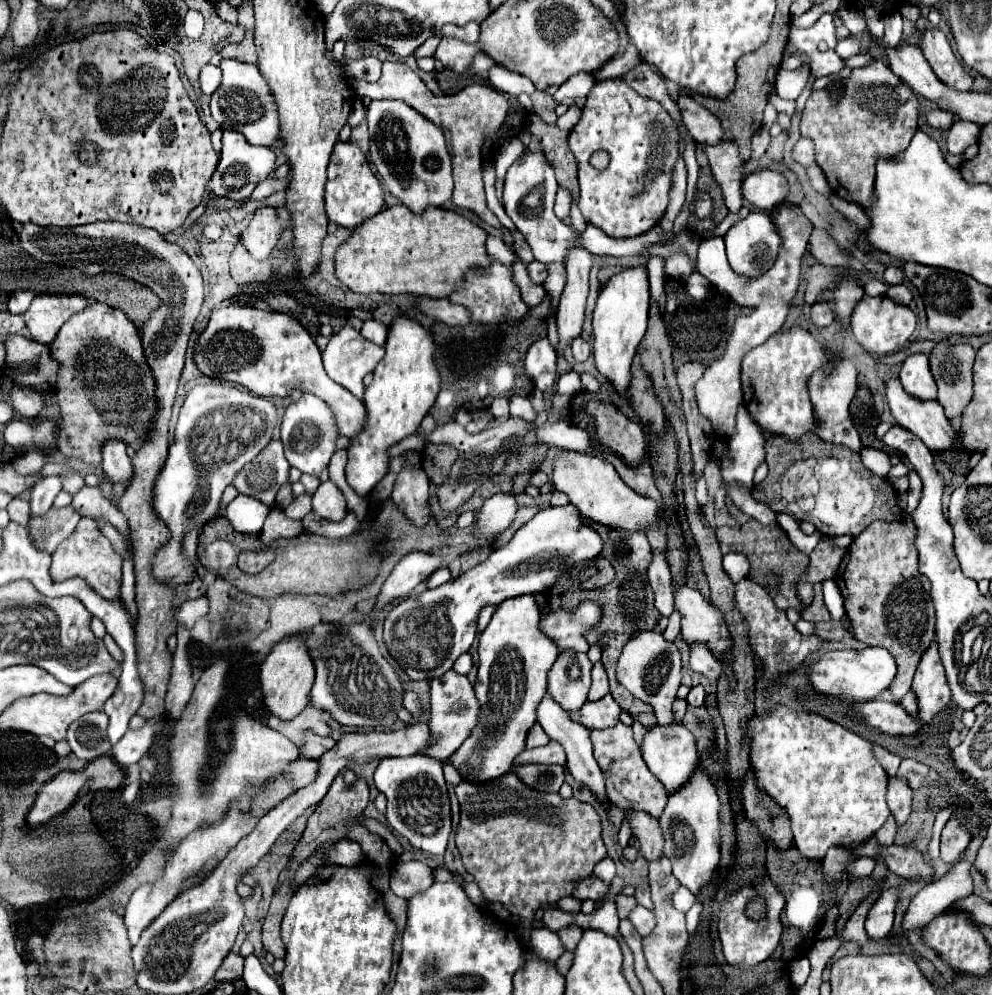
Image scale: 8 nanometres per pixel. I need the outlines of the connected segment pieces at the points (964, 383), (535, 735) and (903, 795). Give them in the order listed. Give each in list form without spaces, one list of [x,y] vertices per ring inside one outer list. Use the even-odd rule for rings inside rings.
[[[947,336],[935,338],[935,346],[929,354],[929,368],[931,368],[931,374],[937,382],[937,386],[939,386],[939,398],[937,400],[945,408],[945,414],[949,416],[949,420],[959,416],[973,396],[973,376],[971,376],[973,362],[975,362],[975,350],[971,348],[971,344],[965,344],[965,342],[949,344]]]
[[[535,722],[535,726],[531,728],[531,732],[527,734],[527,748],[537,748],[549,742],[549,736],[543,732],[543,728],[539,728],[539,724]]]
[[[895,776],[889,780],[889,790],[887,790],[887,804],[889,810],[897,822],[897,826],[905,824],[909,814],[911,814],[911,800],[913,800],[913,790],[905,780],[897,780]]]

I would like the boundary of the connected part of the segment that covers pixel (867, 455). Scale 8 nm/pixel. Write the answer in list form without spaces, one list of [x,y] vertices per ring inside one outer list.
[[[863,448],[861,450],[861,462],[865,464],[865,468],[869,468],[873,474],[887,478],[889,470],[891,470],[891,462],[889,456],[883,450],[875,450],[875,448]]]

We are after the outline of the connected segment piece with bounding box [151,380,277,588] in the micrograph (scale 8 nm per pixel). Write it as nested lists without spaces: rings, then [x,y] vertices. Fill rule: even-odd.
[[[215,380],[215,382],[199,384],[189,392],[179,412],[179,420],[175,426],[175,436],[173,436],[173,444],[169,446],[167,460],[163,468],[159,470],[157,480],[153,484],[153,512],[159,520],[163,520],[163,524],[167,526],[171,534],[169,540],[161,544],[159,550],[153,554],[151,572],[155,574],[155,580],[159,580],[161,584],[167,584],[169,588],[175,588],[181,584],[189,584],[193,576],[197,576],[197,562],[189,560],[189,556],[185,554],[183,538],[187,532],[193,530],[193,526],[199,528],[221,516],[219,514],[221,496],[225,488],[235,480],[237,472],[245,464],[249,464],[269,444],[273,436],[273,428],[275,428],[275,418],[277,418],[277,410],[273,402],[269,402],[267,398],[259,398],[251,394],[249,390],[235,386],[231,382]]]

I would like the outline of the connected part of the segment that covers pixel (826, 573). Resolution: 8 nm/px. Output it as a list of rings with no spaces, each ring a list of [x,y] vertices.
[[[821,540],[815,546],[815,550],[809,554],[809,566],[799,576],[799,582],[797,582],[797,594],[803,606],[809,606],[813,600],[811,592],[813,592],[815,582],[829,580],[835,576],[843,556],[845,556],[845,550],[833,546],[829,540]]]

